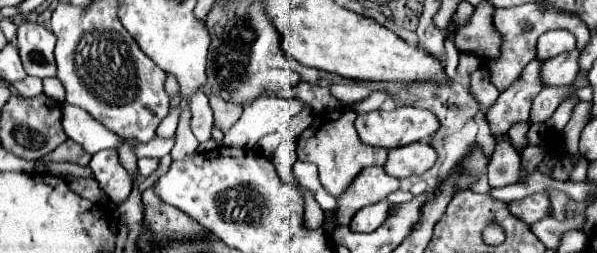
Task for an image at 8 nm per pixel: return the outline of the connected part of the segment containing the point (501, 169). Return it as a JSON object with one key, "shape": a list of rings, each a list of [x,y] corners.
{"shape":[[[508,141],[498,143],[496,153],[488,165],[488,183],[492,189],[514,185],[520,181],[520,155],[508,145]]]}

